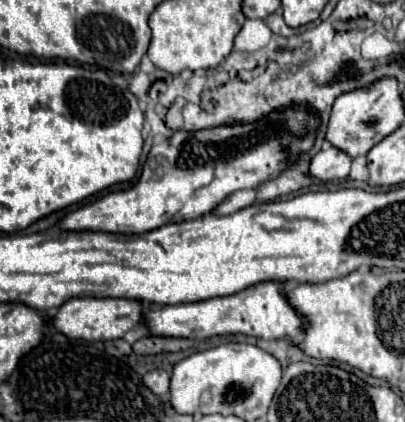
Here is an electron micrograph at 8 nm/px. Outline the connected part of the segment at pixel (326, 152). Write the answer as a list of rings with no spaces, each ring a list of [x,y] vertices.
[[[326,140],[322,146],[323,151],[319,151],[313,159],[311,159],[311,175],[319,177],[323,181],[333,181],[333,179],[345,179],[351,171],[353,159],[343,153],[337,147],[331,147],[331,144]]]

